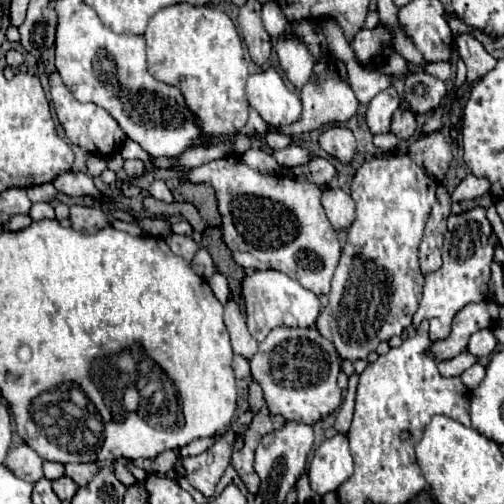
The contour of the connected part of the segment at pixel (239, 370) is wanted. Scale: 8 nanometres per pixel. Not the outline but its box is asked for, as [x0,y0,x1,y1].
[232,356,250,380]

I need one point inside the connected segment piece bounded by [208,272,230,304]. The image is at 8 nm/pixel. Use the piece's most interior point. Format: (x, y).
(218, 283)

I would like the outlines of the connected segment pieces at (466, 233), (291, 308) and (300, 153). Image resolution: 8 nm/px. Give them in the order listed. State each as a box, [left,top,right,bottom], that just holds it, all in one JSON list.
[[414,206,494,342],[242,270,320,342],[274,146,314,168]]

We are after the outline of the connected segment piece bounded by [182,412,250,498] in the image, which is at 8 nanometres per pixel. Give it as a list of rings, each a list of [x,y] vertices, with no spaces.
[[[248,412],[240,414],[240,418],[236,420],[236,428],[234,430],[230,428],[226,434],[222,434],[208,452],[202,452],[200,456],[182,458],[188,482],[206,498],[214,494],[220,476],[228,468],[228,460],[234,452],[234,442],[238,436],[242,436],[242,428],[248,426],[248,420],[250,420]]]

